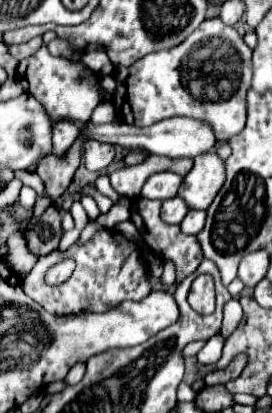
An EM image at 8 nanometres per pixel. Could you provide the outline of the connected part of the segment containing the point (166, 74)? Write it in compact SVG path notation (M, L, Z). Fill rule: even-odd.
M207 18L183 44L171 50L159 50L137 60L129 68L117 68L115 96L123 104L123 116L135 126L151 126L171 116L189 116L205 120L213 126L215 138L219 144L225 144L233 134L239 134L245 128L247 106L245 96L251 86L251 48L245 44L243 36L233 28L221 22L221 18Z

